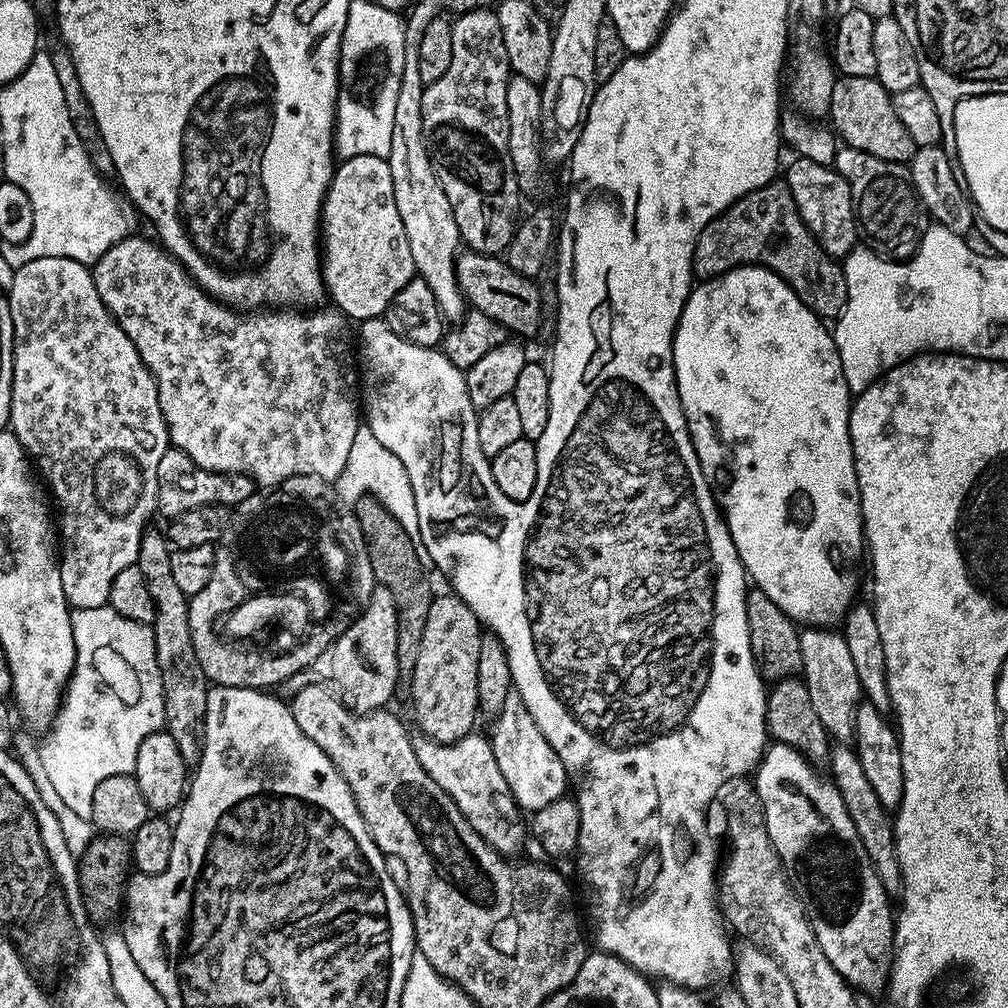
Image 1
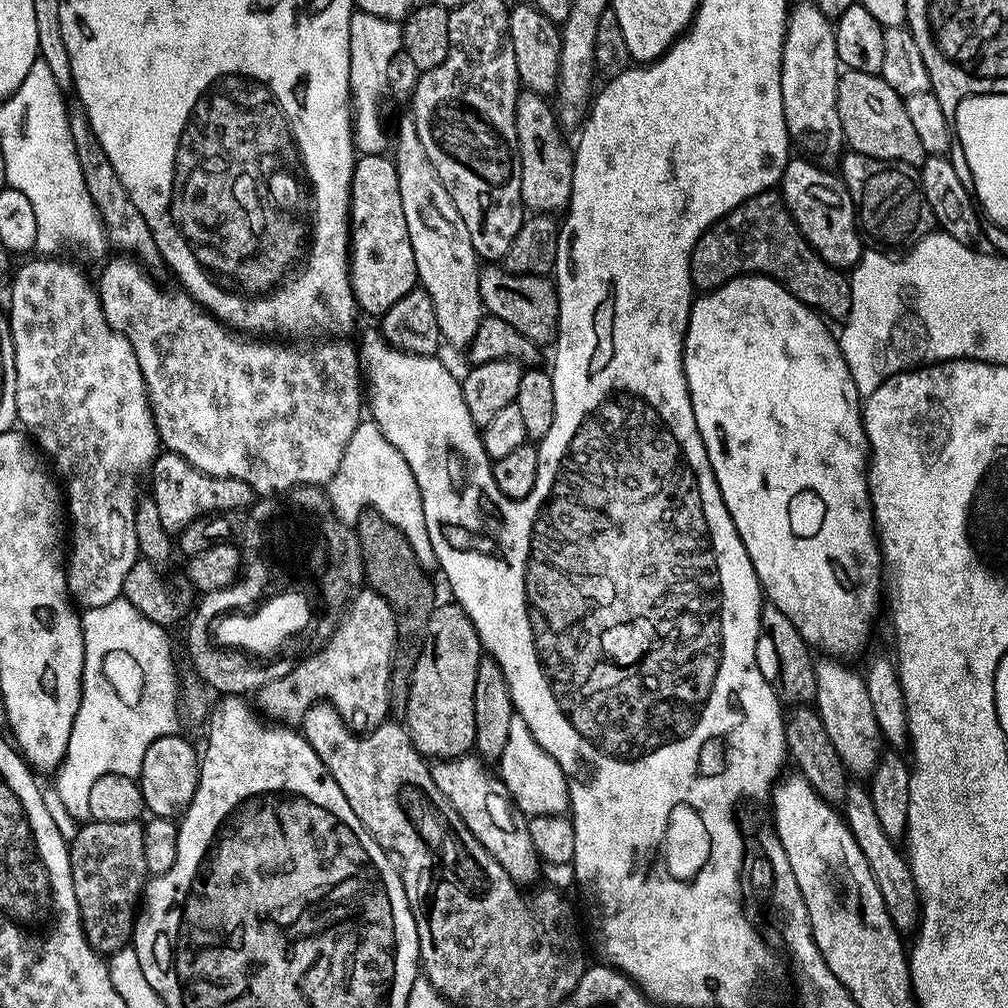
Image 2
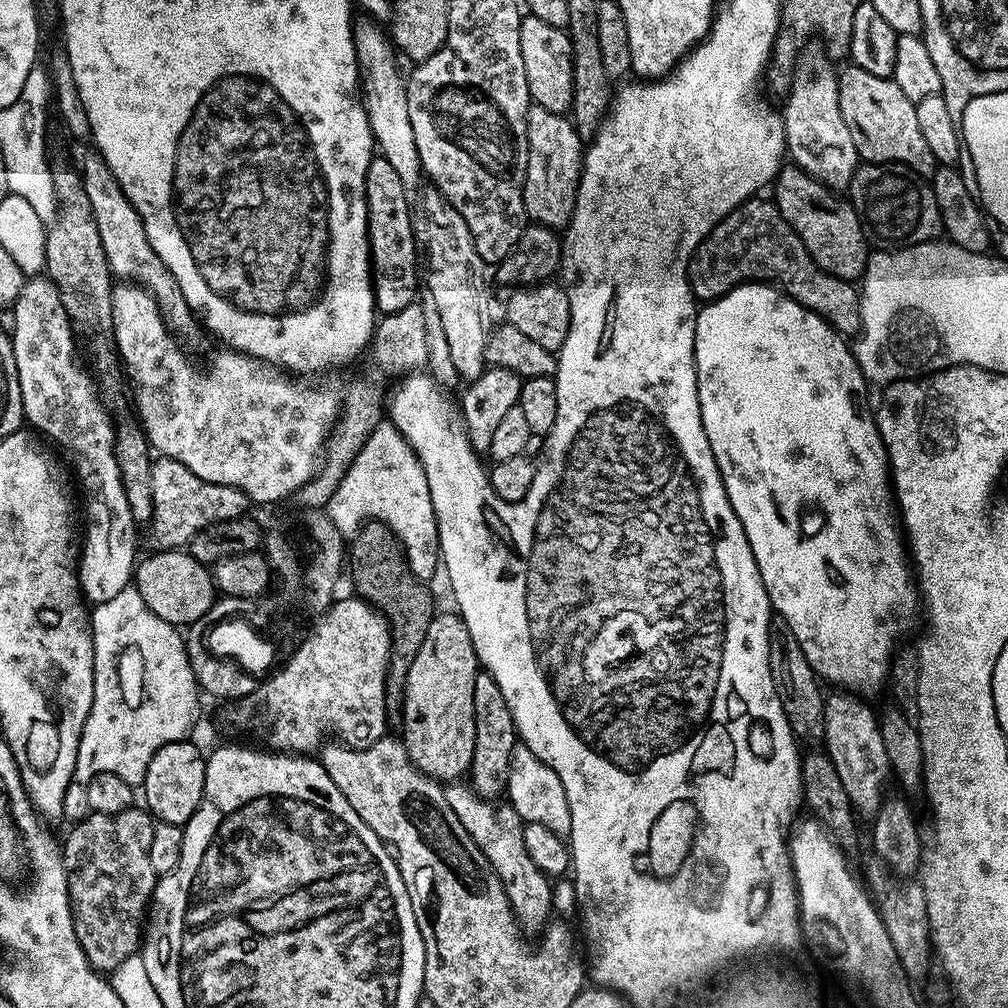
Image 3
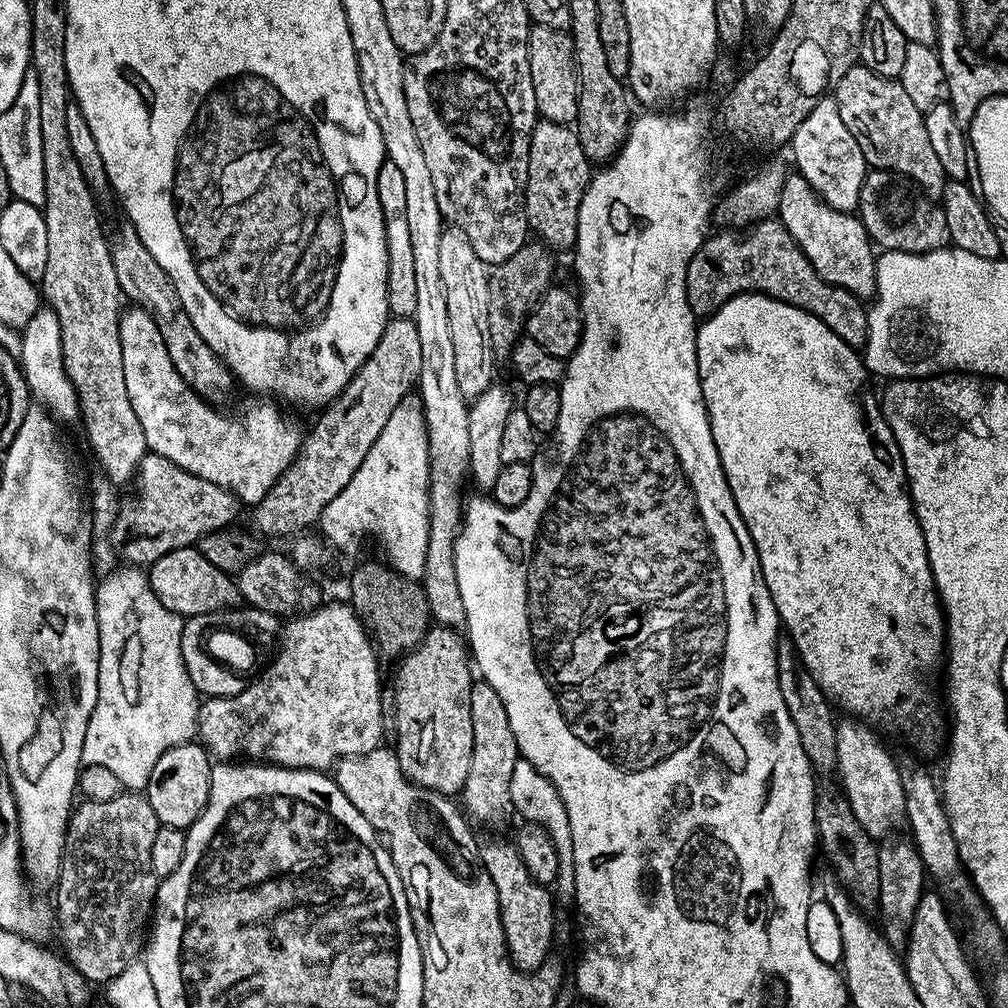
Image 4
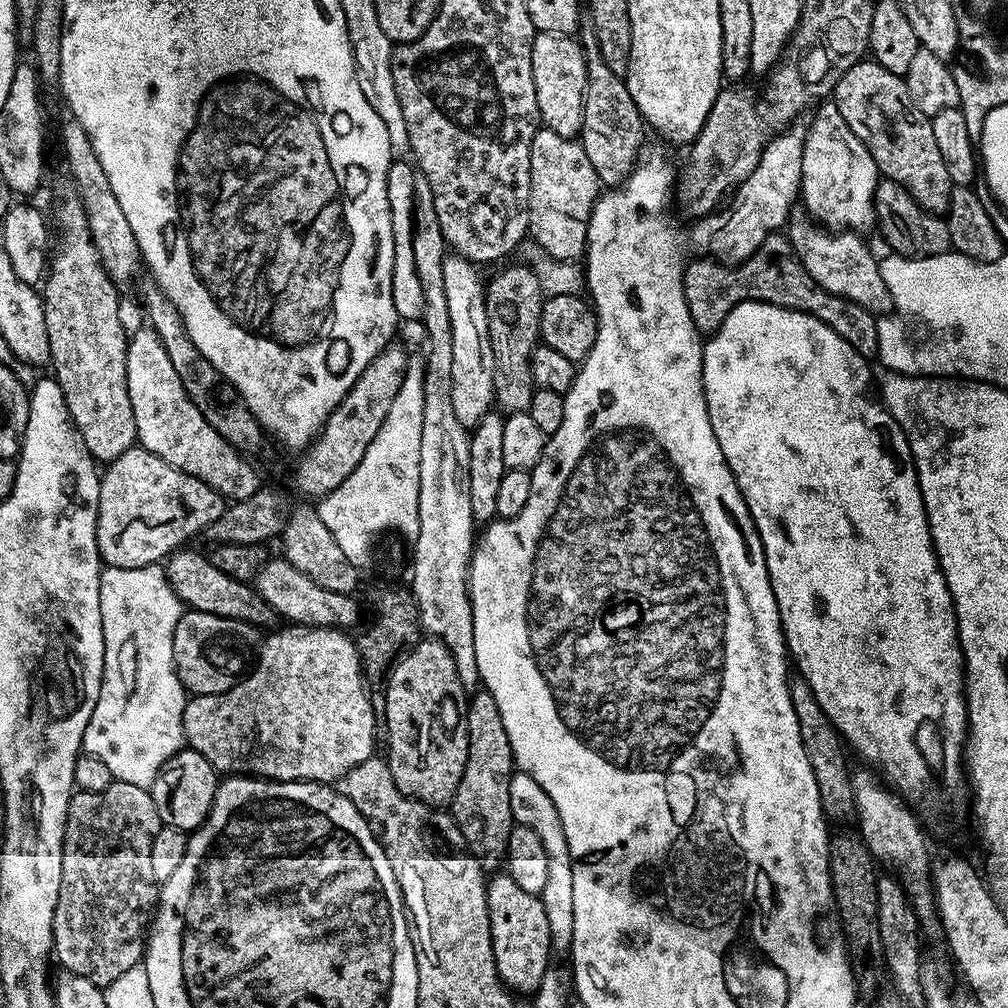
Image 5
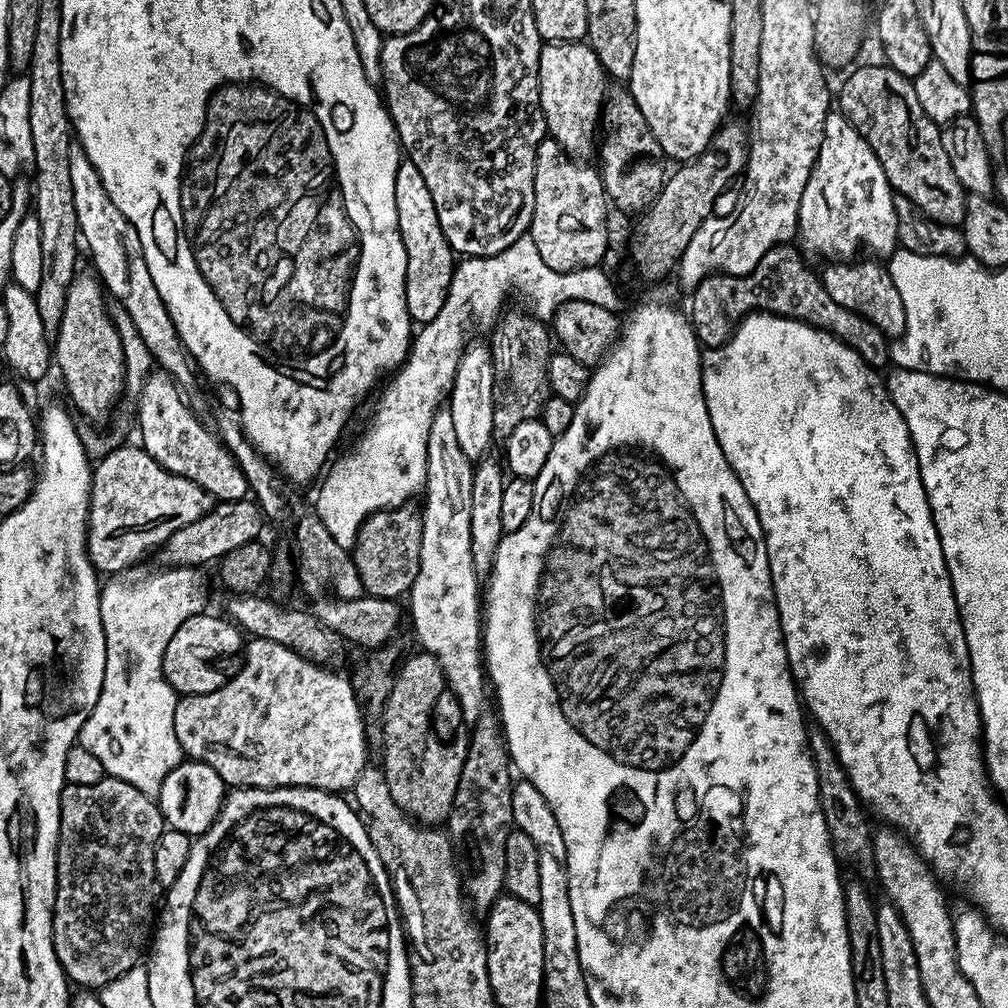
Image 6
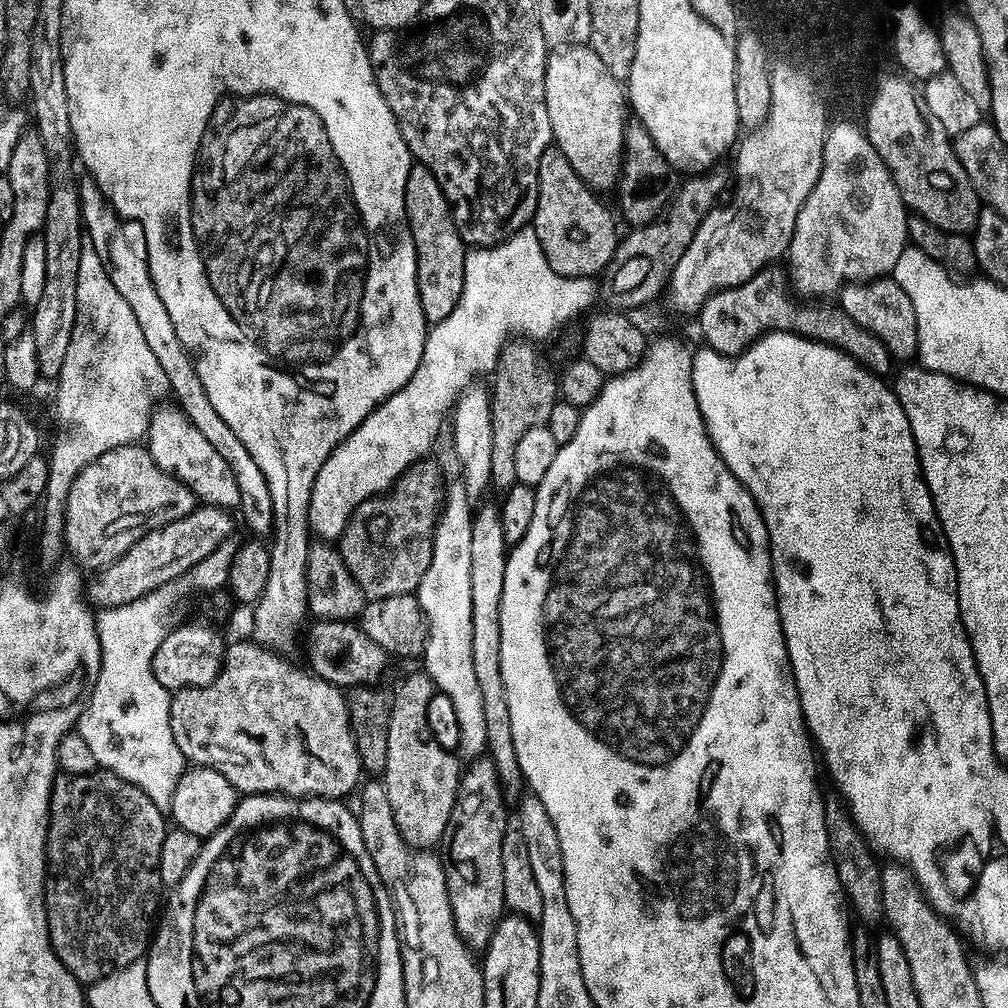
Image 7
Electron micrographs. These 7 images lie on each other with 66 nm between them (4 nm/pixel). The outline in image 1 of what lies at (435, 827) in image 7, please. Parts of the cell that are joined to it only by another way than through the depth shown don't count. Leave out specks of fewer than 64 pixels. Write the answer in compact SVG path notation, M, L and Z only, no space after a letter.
M447 594L448 596L437 595L430 606L430 614L426 614L426 630L422 633L422 647L418 654L418 662L414 662L414 674L412 675L412 683L410 691L412 691L412 712L416 715L416 720L420 723L419 731L423 735L428 736L432 740L437 740L443 744L453 744L458 742L464 736L473 735L472 728L478 721L478 646L482 635L482 625L478 617L474 614L474 610L470 610L470 606L466 606L466 602L462 602L462 598L455 594Z

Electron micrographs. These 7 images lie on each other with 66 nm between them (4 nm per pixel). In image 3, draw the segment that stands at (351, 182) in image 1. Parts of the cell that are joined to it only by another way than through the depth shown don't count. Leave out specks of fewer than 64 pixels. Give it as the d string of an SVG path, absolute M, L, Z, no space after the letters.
M374 158L366 174L364 197L368 203L368 251L372 262L376 307L384 314L402 310L402 306L417 299L418 232L414 227L414 216L408 213L408 196L394 166L390 166L390 162L382 158Z

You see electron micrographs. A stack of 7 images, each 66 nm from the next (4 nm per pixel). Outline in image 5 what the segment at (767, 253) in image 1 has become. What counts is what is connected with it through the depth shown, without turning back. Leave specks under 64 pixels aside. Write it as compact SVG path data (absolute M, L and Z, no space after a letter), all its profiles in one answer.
M787 235L768 236L766 242L748 260L736 263L721 262L716 258L704 258L687 265L684 270L684 293L686 306L690 310L690 318L694 318L694 326L701 334L711 334L722 326L726 314L734 310L736 304L747 300L761 300L774 306L782 306L790 310L798 310L818 318L838 338L846 338L858 354L866 358L876 356L878 350L877 317L867 312L858 302L850 302L838 294L830 294L810 278L806 266L802 266L800 257L792 249Z

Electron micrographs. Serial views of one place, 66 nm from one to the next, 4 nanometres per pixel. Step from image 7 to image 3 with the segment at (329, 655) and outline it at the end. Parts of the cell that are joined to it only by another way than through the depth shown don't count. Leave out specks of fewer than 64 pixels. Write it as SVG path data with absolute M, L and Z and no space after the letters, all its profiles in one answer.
M156 550L139 561L134 568L134 587L142 594L142 602L158 618L177 626L191 626L203 620L218 599L211 571L186 550Z

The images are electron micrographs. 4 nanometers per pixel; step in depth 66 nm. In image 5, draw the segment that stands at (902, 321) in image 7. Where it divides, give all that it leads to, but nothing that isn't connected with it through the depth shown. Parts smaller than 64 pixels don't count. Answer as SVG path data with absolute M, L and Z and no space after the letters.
M800 210L793 211L788 217L786 235L802 266L806 266L810 278L814 278L822 290L858 302L858 306L873 314L892 311L890 290L886 290L886 282L880 273L880 260L868 249L867 242L860 237L863 235L852 230L829 230Z

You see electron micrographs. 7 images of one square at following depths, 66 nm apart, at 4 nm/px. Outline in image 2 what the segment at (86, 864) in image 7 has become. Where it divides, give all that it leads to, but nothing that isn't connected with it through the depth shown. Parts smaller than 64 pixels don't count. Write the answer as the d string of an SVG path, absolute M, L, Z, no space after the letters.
M92 820L77 828L80 829L77 830L76 837L71 837L68 857L70 874L74 878L74 898L78 898L78 910L86 938L95 952L101 954L127 949L132 939L132 929L136 926L138 905L141 903L142 893L149 879L146 856L142 854L143 823L140 820L130 822Z

